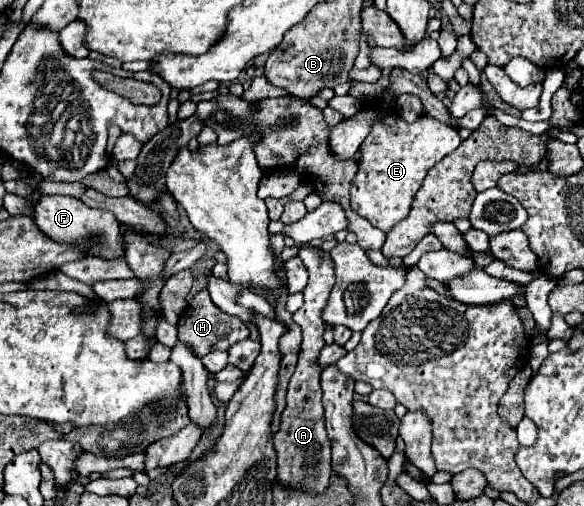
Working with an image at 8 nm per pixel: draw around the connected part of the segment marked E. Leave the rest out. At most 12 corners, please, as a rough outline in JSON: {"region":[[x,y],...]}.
{"region":[[372,101],[352,209],[388,233],[460,143],[428,115]]}

